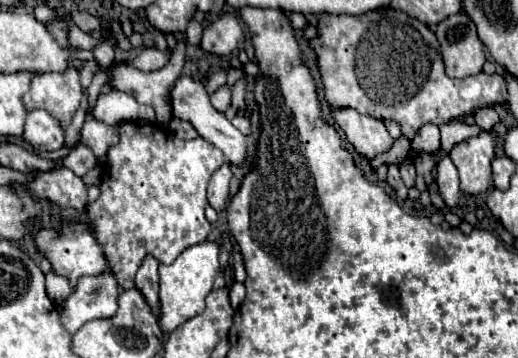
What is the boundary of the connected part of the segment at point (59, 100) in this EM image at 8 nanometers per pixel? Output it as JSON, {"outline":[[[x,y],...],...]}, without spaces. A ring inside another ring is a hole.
{"outline":[[[68,69],[68,73],[40,73],[32,79],[30,91],[24,95],[28,109],[48,109],[64,127],[70,125],[80,101],[82,87],[76,69]]]}

